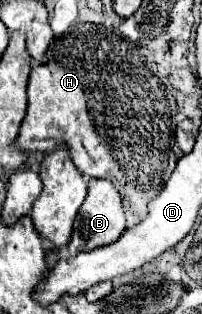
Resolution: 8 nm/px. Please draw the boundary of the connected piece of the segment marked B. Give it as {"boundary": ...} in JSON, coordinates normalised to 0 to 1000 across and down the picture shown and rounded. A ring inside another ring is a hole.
{"boundary":[[[441,573],[441,618],[401,656],[401,675],[371,701],[351,771],[332,777],[342,815],[371,815],[411,796],[460,796],[490,783],[530,783],[569,771],[619,739],[619,682],[609,682],[609,631],[569,611],[569,592],[530,573]]]}

